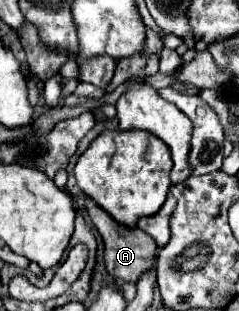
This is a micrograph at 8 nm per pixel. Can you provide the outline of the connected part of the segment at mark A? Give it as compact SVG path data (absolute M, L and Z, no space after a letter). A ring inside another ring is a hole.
M85 198L85 212L89 216L89 220L93 222L93 226L99 230L99 234L103 236L105 242L105 268L111 276L125 280L125 282L137 282L139 274L147 268L151 268L153 258L157 256L157 244L151 236L147 236L143 230L139 228L127 228L119 222L115 222L101 206L97 206L91 198Z

